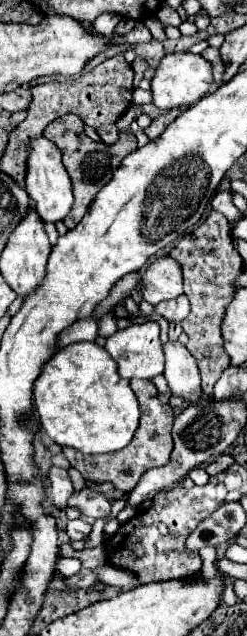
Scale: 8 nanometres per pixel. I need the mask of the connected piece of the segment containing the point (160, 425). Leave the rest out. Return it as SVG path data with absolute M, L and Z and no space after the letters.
M133 379L131 389L139 399L141 421L139 421L135 437L123 451L115 451L107 455L83 455L81 451L75 451L73 447L63 447L63 455L69 459L71 467L75 467L83 475L85 481L109 481L115 485L117 491L123 491L123 493L129 493L145 471L167 465L173 451L173 439L171 439L171 427L175 419L173 409L167 403L159 401L157 387L151 381Z

